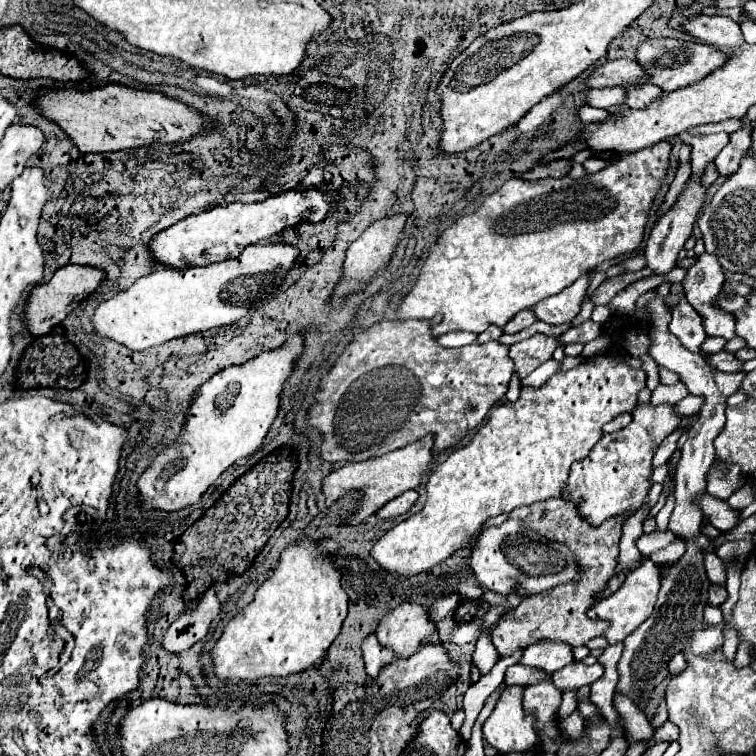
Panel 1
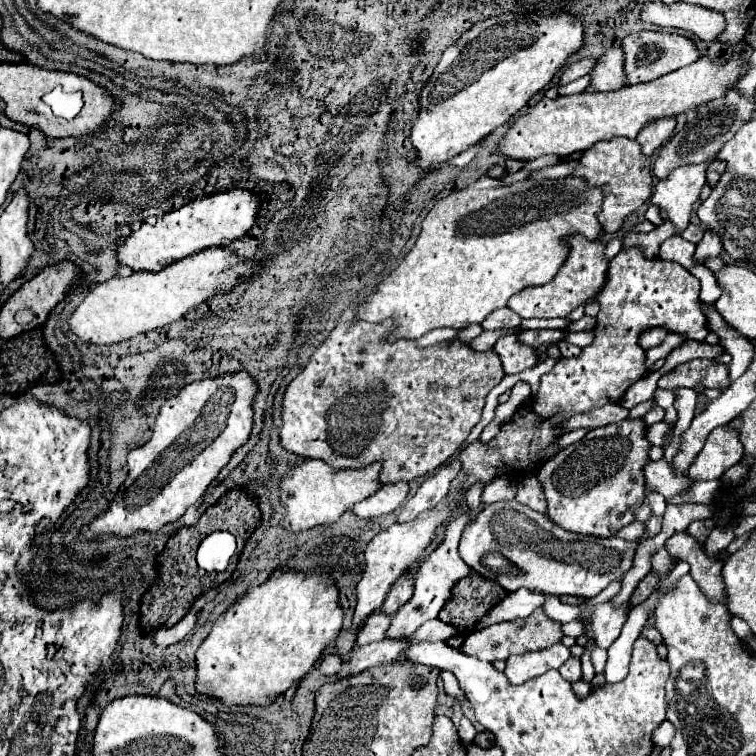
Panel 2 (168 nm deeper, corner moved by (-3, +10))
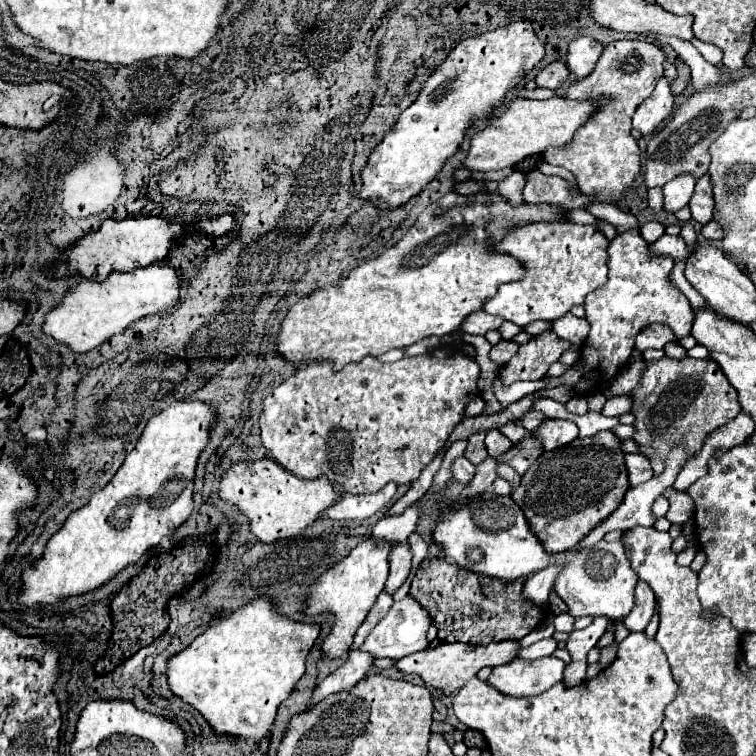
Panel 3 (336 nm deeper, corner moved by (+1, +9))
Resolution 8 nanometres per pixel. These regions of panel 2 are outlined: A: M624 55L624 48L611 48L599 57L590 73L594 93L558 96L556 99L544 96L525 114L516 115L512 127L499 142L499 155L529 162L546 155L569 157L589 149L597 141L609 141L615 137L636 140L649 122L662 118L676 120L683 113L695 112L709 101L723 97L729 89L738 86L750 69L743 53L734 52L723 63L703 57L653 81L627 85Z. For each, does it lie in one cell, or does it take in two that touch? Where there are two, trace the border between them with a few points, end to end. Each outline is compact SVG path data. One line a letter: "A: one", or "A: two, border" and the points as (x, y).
A: two, border (626, 85), (618, 89), (595, 92)

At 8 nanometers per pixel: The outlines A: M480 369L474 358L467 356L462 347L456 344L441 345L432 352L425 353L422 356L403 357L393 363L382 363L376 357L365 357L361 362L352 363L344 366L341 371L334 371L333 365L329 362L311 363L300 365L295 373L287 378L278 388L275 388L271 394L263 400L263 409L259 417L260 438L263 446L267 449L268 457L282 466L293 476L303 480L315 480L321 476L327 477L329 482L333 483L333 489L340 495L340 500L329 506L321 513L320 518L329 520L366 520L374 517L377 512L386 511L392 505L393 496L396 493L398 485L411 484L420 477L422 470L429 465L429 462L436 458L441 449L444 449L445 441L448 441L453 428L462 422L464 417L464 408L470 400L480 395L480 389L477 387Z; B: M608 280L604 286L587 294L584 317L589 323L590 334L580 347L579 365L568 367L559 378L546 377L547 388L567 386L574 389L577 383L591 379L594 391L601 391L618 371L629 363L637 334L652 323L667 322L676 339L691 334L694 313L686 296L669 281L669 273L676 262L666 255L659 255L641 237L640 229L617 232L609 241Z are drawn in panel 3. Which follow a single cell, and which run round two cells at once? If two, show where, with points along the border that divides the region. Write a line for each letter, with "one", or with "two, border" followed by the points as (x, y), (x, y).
A: two, border (398, 484), (388, 481), (374, 492), (346, 494), (340, 497)
B: one

